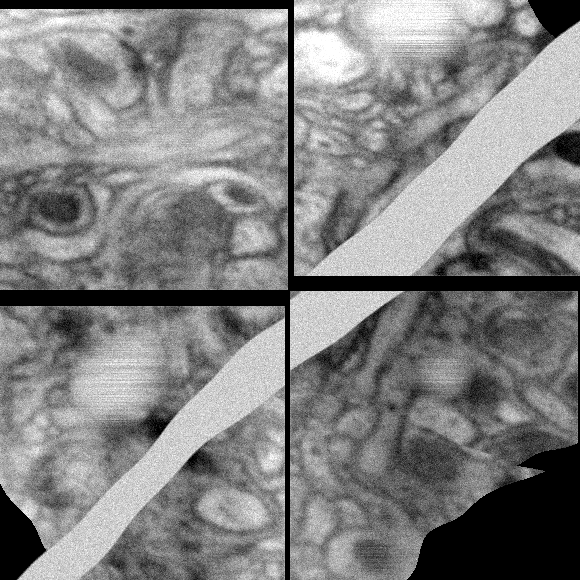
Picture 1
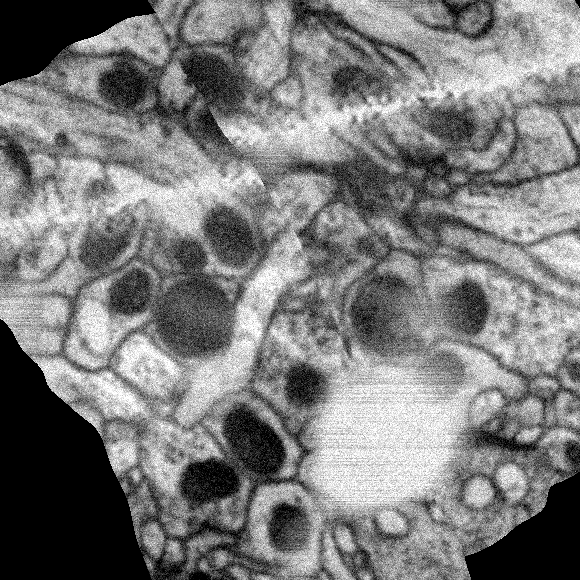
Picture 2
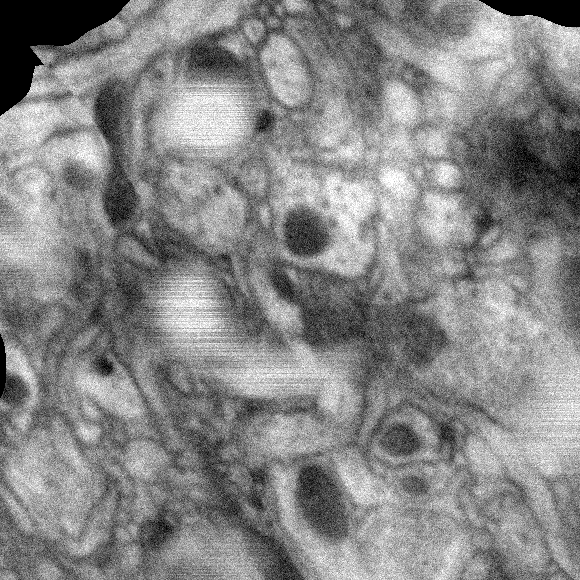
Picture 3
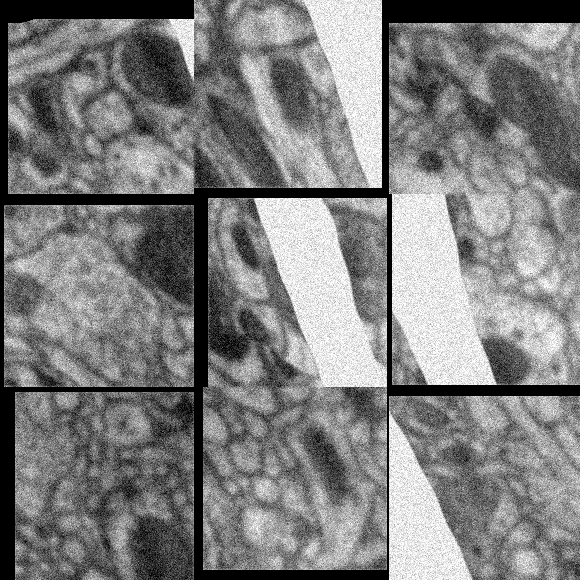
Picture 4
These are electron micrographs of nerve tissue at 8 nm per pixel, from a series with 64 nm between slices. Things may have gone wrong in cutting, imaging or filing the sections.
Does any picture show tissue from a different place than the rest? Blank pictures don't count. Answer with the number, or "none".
2

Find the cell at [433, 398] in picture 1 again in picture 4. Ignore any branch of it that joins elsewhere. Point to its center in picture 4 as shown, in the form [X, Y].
[485, 197]

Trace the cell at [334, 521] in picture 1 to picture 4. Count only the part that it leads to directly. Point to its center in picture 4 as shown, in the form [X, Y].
[291, 392]

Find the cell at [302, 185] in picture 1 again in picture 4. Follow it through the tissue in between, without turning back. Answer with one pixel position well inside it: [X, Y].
[515, 348]

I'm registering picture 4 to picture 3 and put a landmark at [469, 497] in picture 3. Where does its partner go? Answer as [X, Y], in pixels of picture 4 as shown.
[508, 465]

